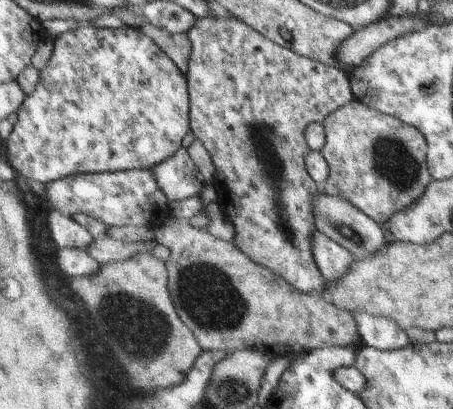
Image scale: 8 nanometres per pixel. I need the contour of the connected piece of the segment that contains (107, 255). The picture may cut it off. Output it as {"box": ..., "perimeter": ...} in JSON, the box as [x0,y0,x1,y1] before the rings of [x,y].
{"box":[86,235,155,263],"perimeter":[[[109,235],[94,238],[94,241],[86,248],[86,253],[96,259],[98,263],[113,262],[116,260],[123,260],[138,252],[151,253],[155,241],[147,242],[128,242],[126,240],[114,239]]]}

